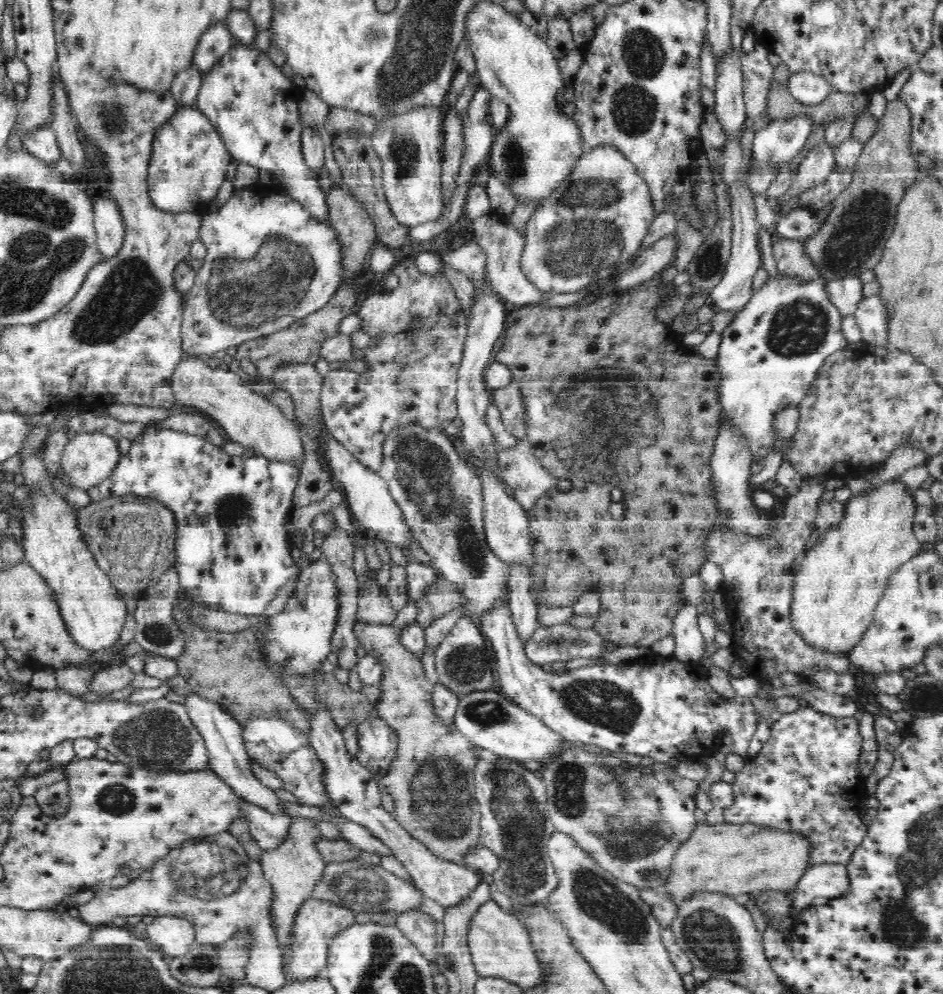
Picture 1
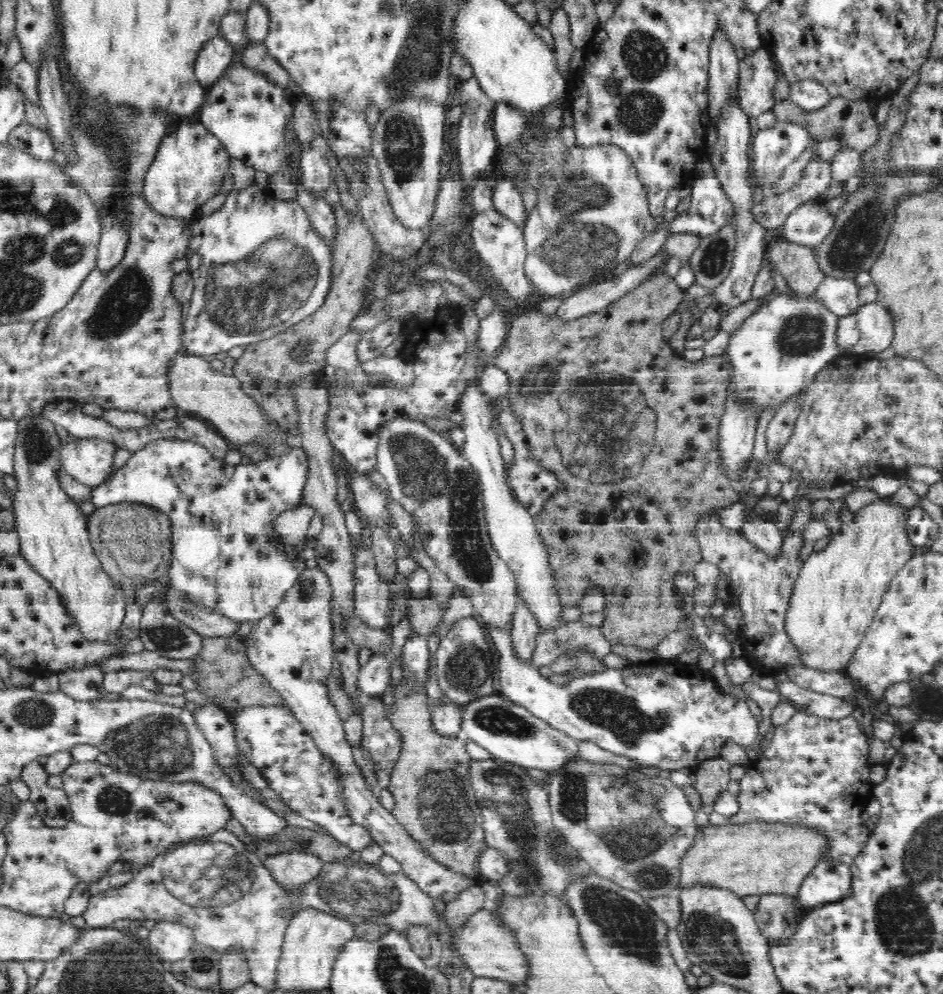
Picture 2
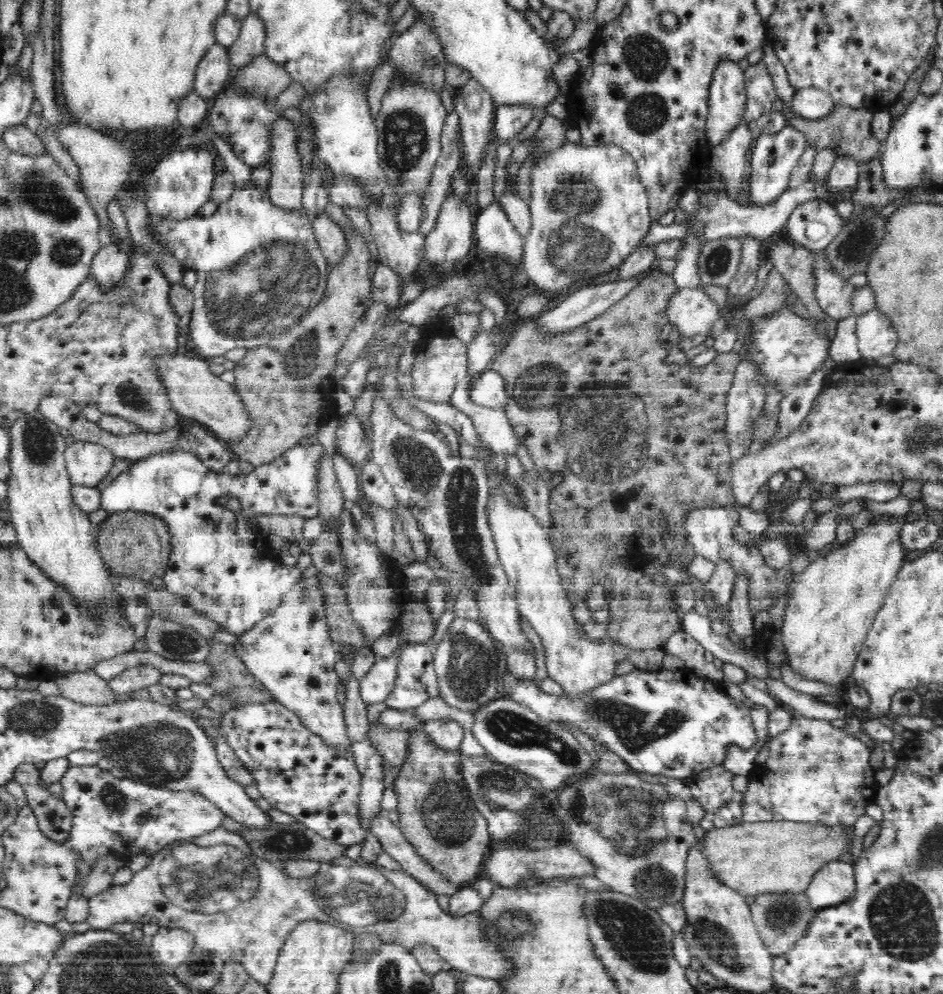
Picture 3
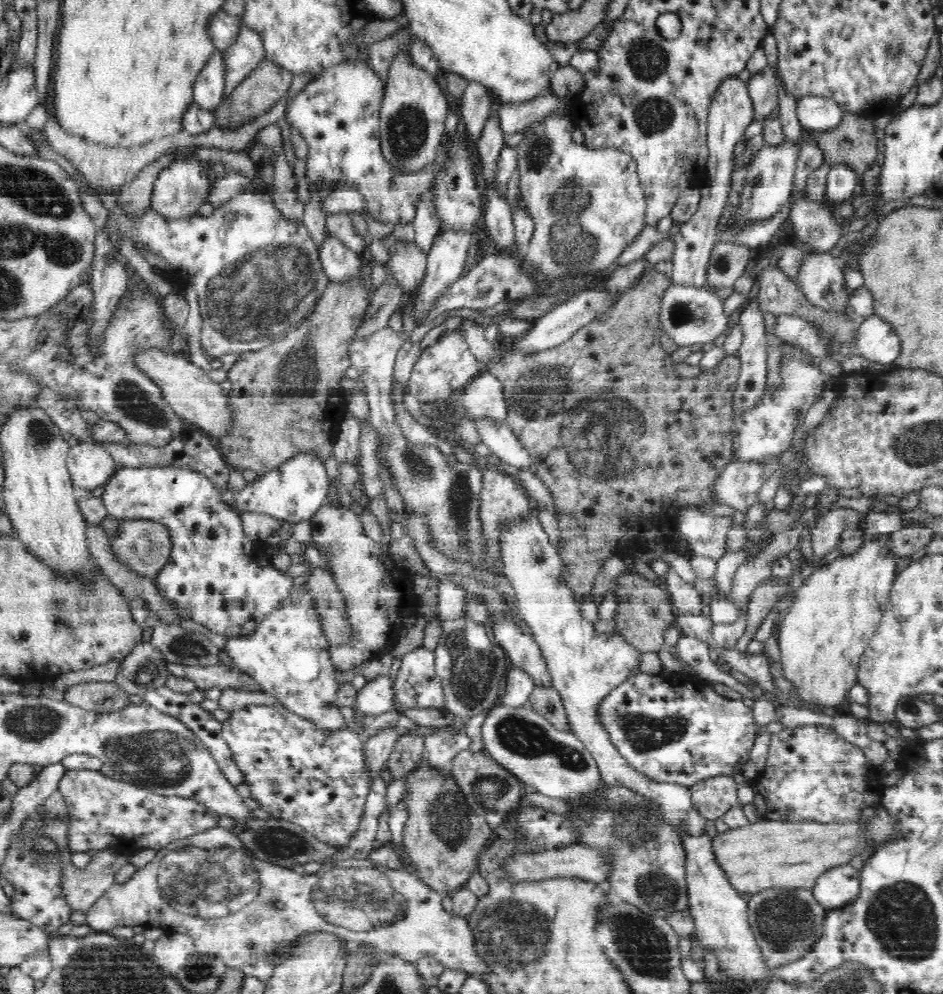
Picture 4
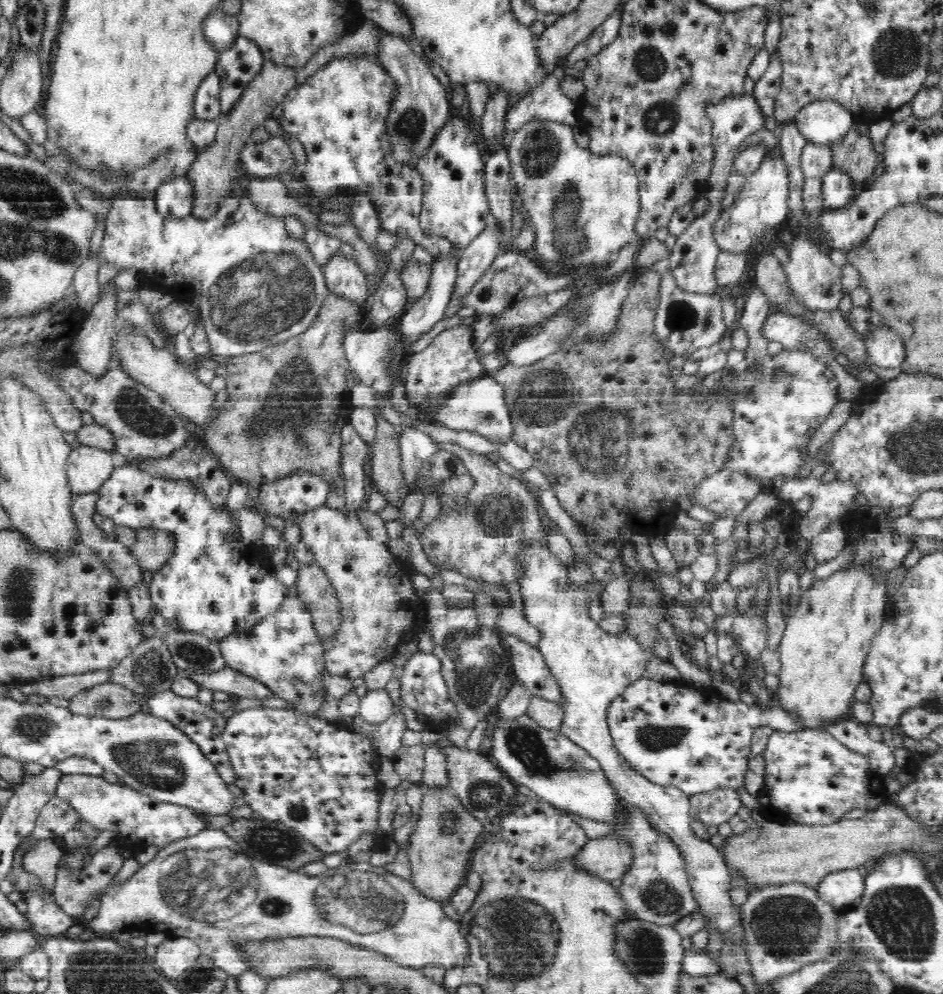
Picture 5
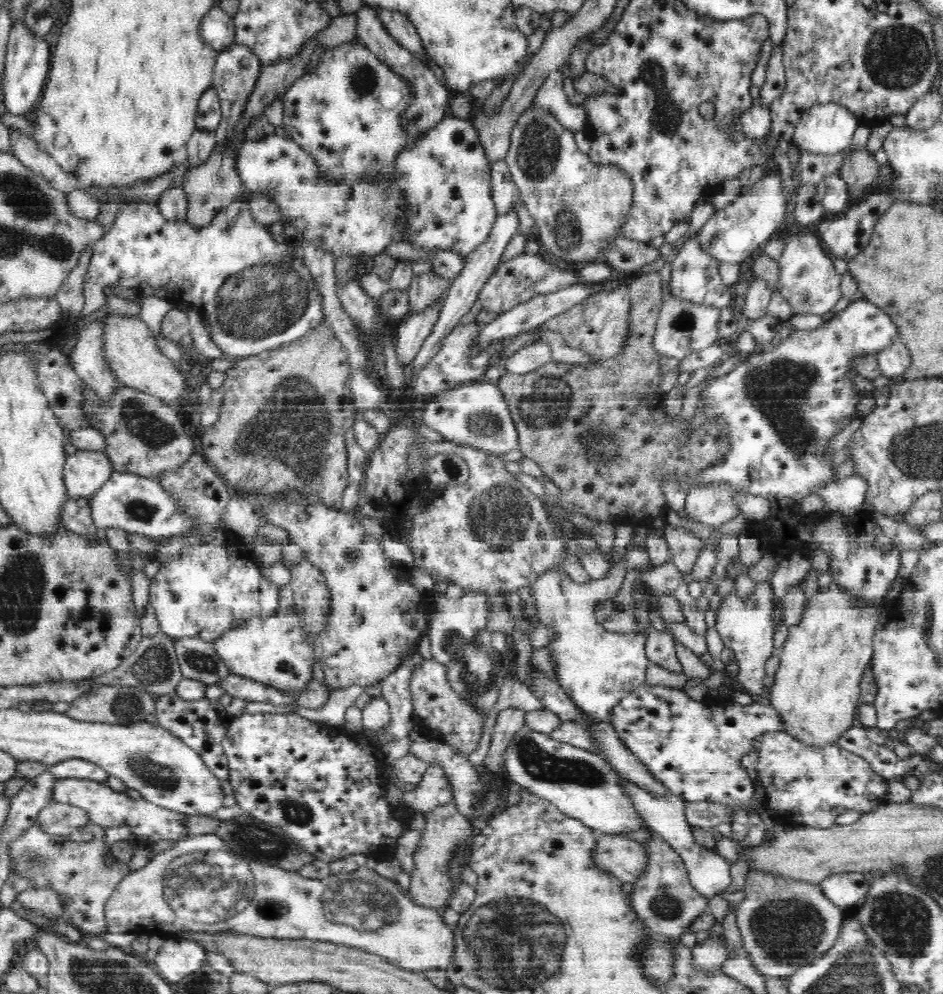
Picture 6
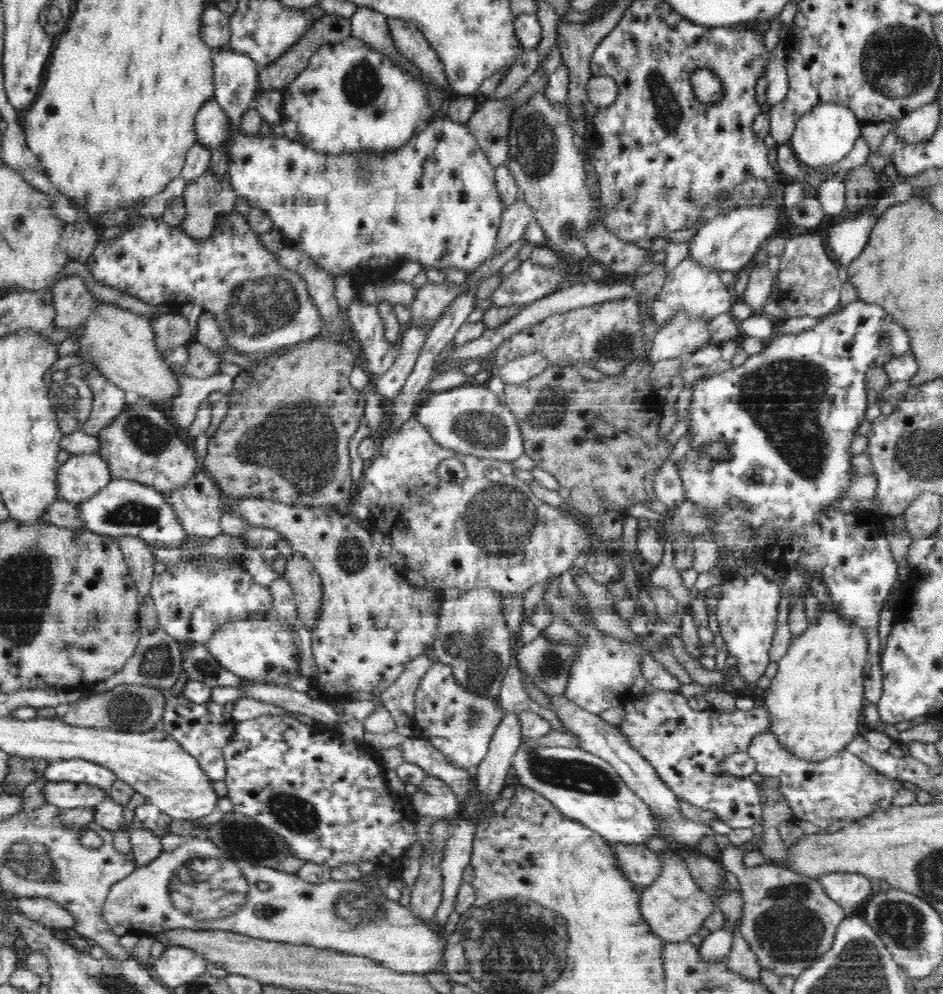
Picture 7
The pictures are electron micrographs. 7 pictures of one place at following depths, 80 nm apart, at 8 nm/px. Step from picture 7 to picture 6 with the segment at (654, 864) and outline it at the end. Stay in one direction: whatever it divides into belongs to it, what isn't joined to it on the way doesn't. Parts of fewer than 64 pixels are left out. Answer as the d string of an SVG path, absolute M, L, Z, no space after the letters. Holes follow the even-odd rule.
M599 835L596 861L597 866L601 866L628 886L636 882L648 866L642 844L623 836Z

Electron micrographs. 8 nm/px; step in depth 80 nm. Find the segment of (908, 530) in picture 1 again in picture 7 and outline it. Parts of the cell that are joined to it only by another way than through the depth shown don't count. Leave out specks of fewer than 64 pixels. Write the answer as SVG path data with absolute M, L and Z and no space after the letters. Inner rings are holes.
M828 600L826 612L820 612L816 620L809 624L799 635L791 638L786 654L778 660L776 675L765 690L765 699L759 699L770 713L770 733L796 757L819 761L844 751L849 742L858 734L858 720L865 706L863 672L866 660L870 657L867 650L866 631L862 627L846 623L839 618Z

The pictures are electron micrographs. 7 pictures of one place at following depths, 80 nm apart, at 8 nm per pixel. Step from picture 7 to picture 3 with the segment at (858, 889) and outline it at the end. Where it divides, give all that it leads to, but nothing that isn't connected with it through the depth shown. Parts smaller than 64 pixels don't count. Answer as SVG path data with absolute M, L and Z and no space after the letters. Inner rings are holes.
M836 860L818 870L804 893L810 906L819 910L844 903L854 894L855 887L853 864Z

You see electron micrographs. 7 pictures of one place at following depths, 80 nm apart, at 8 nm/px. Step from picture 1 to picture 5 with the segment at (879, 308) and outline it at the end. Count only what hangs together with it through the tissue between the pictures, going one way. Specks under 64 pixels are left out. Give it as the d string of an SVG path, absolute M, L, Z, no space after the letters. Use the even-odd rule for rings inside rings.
M889 327L878 328L877 331L870 332L868 340L864 340L866 346L866 355L868 355L868 361L880 368L897 368L901 367L906 360L906 348L902 343L898 334L891 330Z

